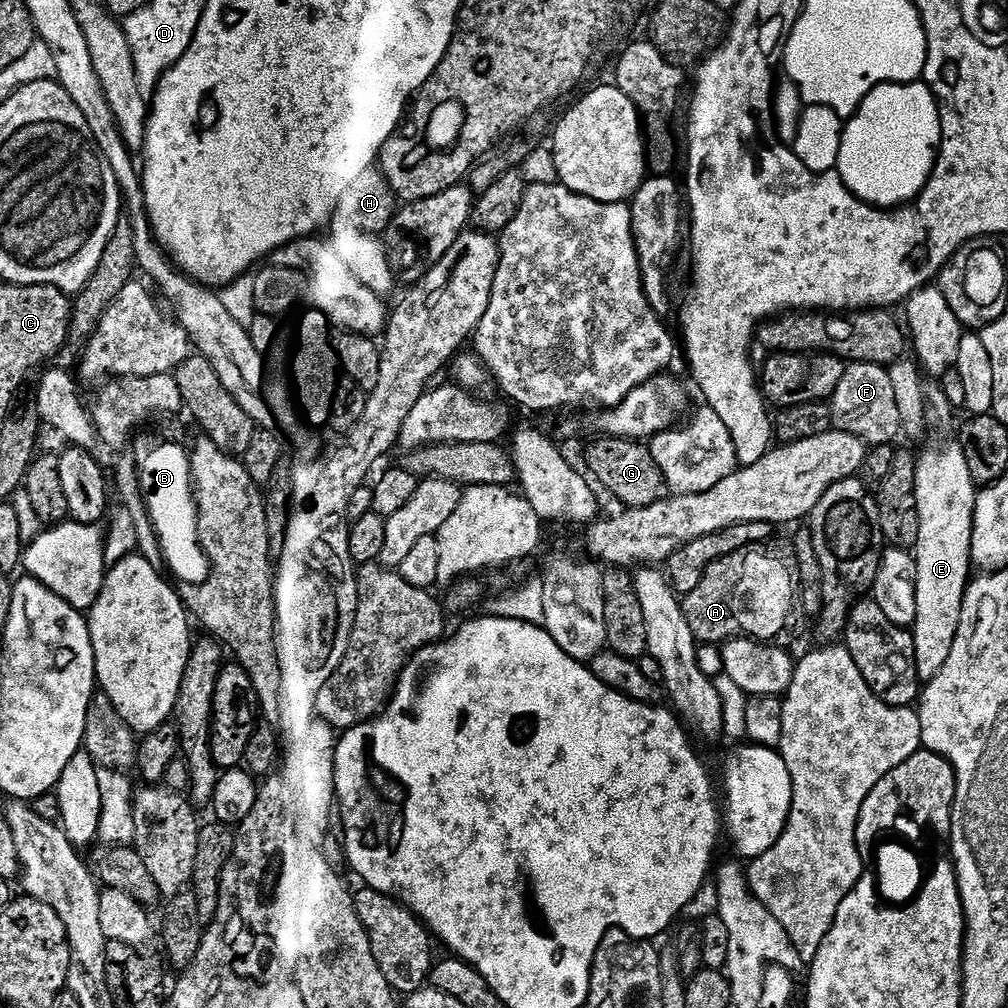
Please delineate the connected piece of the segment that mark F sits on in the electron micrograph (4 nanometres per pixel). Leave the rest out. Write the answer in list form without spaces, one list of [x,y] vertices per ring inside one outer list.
[[[849,363],[842,374],[842,382],[838,382],[838,390],[834,390],[831,398],[832,427],[846,434],[856,435],[868,446],[891,444],[896,435],[901,435],[902,425],[898,414],[898,398],[894,396],[894,386],[890,382],[888,368],[879,364]]]

